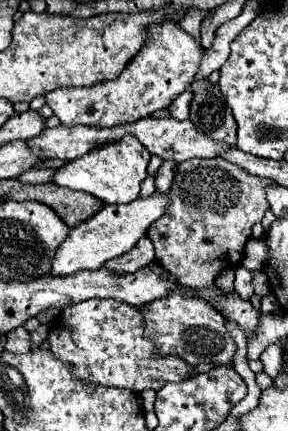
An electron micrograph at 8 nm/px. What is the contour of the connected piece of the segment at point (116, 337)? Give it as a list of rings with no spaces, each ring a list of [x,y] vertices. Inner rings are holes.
[[[90,299],[70,304],[61,310],[56,326],[50,328],[50,350],[62,360],[70,362],[76,378],[88,384],[128,388],[142,392],[146,388],[160,390],[166,382],[186,380],[194,368],[178,356],[156,356],[154,344],[142,336],[144,320],[140,310],[112,299]]]

